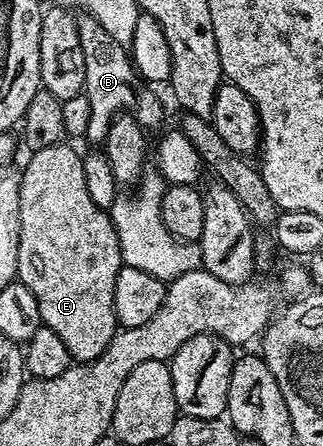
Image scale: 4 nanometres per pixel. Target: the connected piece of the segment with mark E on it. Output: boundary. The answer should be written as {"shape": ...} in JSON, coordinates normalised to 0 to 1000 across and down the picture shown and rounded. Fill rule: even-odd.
{"shape":[[[170,323],[99,341],[87,370],[62,386],[62,540],[50,614],[59,635],[74,637],[118,677],[127,729],[192,758],[226,809],[263,812],[316,796],[365,742],[353,641],[384,581],[347,487],[325,469],[291,462],[266,428],[251,343],[235,343],[217,323]]]}

